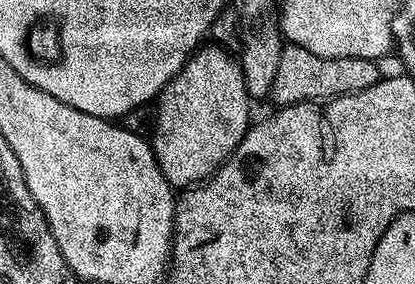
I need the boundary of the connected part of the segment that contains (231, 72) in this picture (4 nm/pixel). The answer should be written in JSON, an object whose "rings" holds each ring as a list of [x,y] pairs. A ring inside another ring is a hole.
{"rings":[[[202,46],[183,70],[161,91],[155,104],[155,127],[151,132],[153,153],[163,178],[174,189],[189,190],[206,181],[234,152],[251,127],[251,101],[236,59],[220,46]]]}

